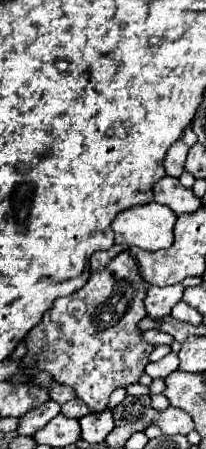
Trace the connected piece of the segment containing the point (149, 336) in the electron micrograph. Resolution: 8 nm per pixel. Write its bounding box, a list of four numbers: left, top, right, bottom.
[142,329,174,345]

